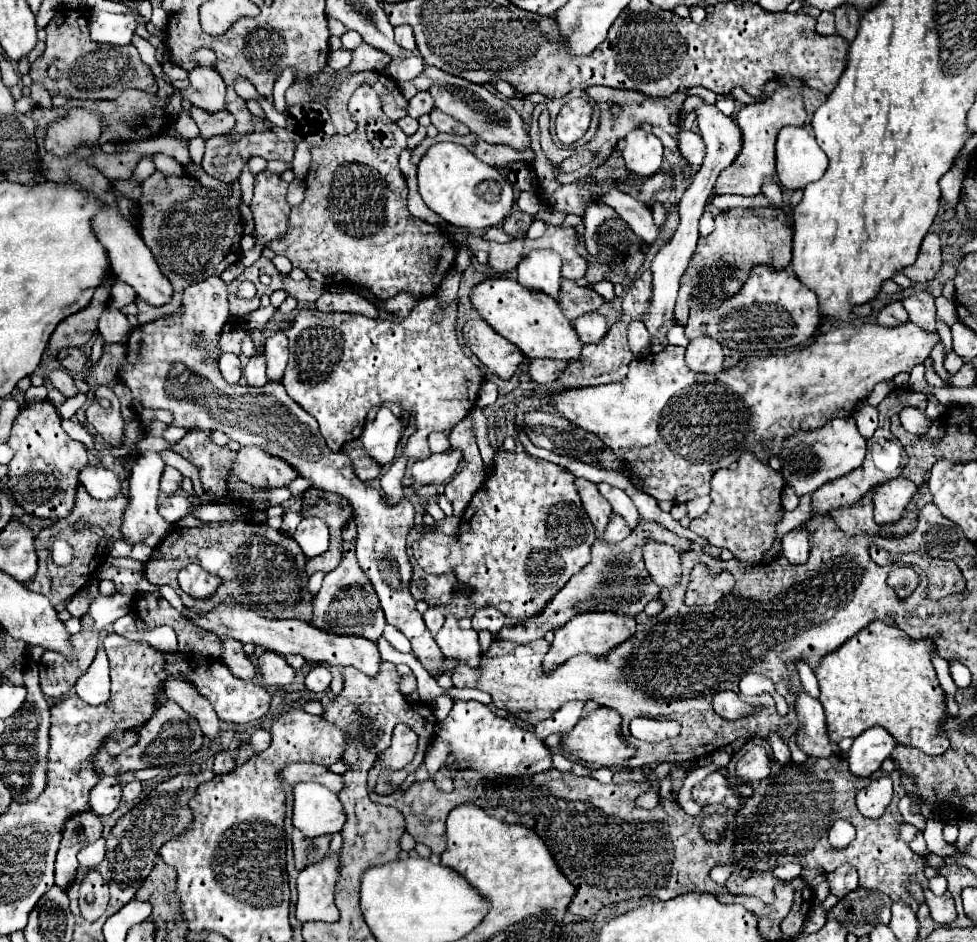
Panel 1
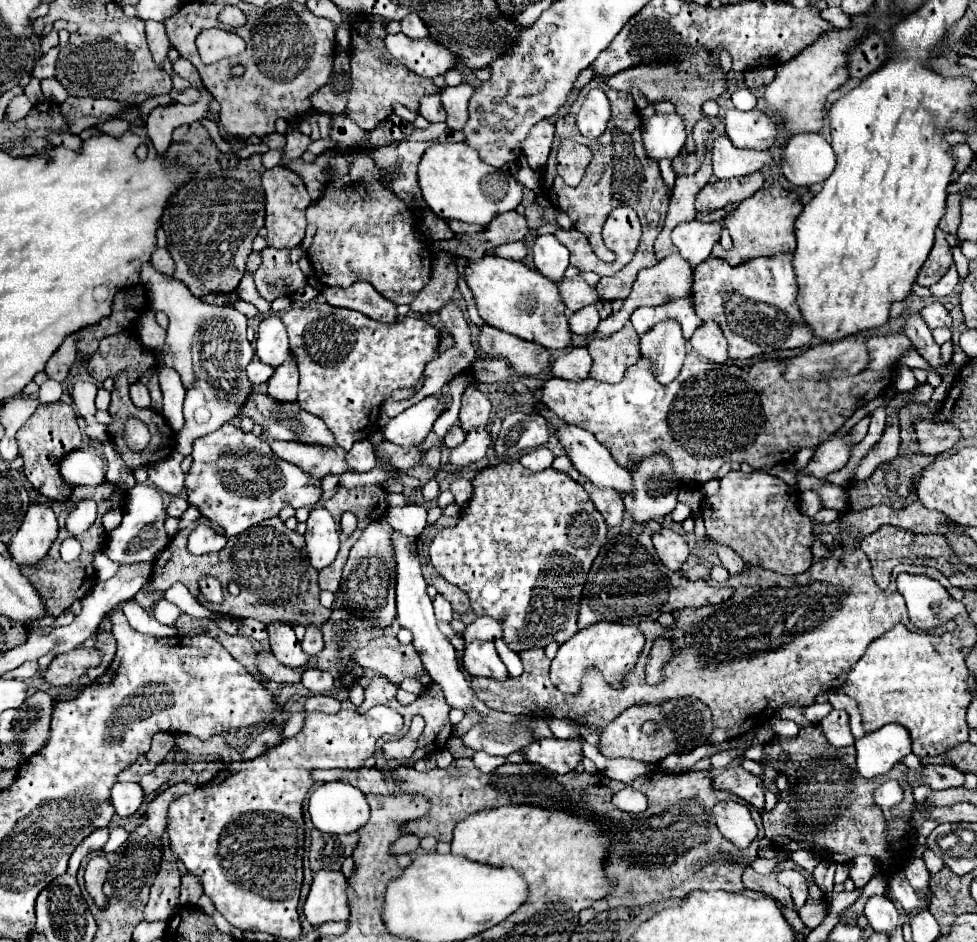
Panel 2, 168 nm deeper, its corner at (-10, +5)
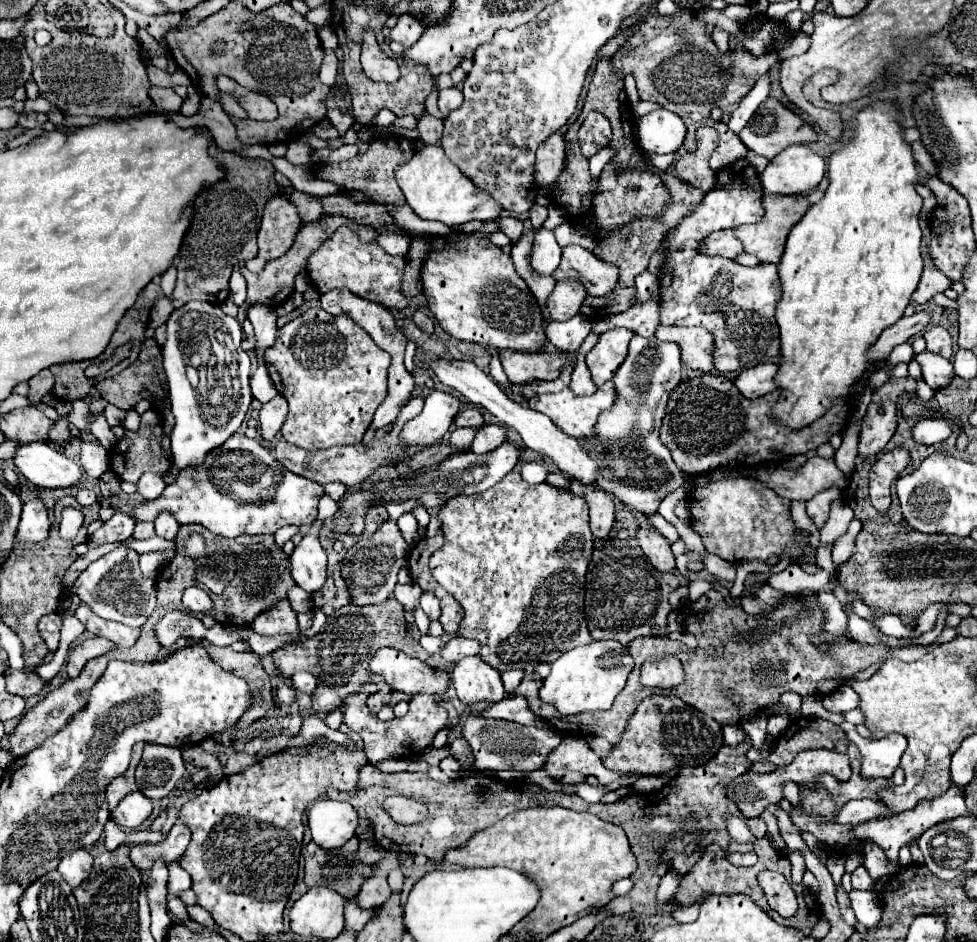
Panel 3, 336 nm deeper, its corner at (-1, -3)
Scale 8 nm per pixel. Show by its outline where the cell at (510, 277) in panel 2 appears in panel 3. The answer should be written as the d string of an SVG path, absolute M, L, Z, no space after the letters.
M497 218L487 220L483 228L473 234L453 230L449 234L453 240L443 240L443 248L429 248L421 268L427 306L441 328L461 342L483 344L497 350L543 350L547 336L543 316L533 294L515 272L511 256L503 254L499 246L485 240L497 230Z

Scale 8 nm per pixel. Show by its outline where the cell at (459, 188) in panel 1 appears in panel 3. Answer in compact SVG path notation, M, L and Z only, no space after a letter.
M423 146L411 160L395 168L395 178L405 194L407 204L423 220L437 220L447 226L461 226L469 220L491 220L503 214L501 206L485 192L479 192L473 182L447 160L441 146Z

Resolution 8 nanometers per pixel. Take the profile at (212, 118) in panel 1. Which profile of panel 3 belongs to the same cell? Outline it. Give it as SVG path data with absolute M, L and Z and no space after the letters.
M151 86L151 88L149 88L149 96L151 96L151 100L155 102L157 110L163 110L163 112L179 112L179 108L181 108L181 104L183 104L183 98L177 96L173 88Z

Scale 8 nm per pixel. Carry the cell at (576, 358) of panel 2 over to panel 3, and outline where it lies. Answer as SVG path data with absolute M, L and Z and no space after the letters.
M591 334L583 346L579 348L579 360L575 362L575 368L573 368L573 374L571 374L571 390L577 394L577 396L585 396L585 394L593 394L597 390L595 382L591 380L591 374L589 374L589 368L585 364L585 350L589 350L593 344L597 342L597 336Z

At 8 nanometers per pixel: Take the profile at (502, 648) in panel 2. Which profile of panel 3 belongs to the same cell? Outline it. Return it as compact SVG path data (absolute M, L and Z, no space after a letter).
M509 670L509 672L503 672L501 678L503 678L503 684L505 684L505 692L511 694L511 692L515 692L515 688L521 684L523 672L521 672L521 670Z

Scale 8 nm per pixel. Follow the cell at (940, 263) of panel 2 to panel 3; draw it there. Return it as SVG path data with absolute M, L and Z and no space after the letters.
M925 236L925 238L921 240L921 244L923 244L923 262L925 262L925 270L923 270L919 288L913 292L913 302L915 302L915 304L925 304L925 302L929 302L935 294L945 292L945 290L951 286L951 280L947 280L947 276L943 276L943 274L935 268L933 260L927 256L929 238Z

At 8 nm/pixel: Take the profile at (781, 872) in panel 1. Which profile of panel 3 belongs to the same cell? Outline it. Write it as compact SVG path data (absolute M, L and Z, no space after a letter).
M669 872L661 878L661 884L659 884L659 890L657 890L657 904L663 904L667 902L669 898L675 896L675 890L677 890L677 882L681 878L675 874L675 872Z

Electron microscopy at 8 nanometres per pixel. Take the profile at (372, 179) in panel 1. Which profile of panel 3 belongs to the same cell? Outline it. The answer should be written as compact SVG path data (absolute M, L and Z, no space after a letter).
M341 226L323 246L311 254L307 262L307 274L313 282L313 286L325 294L333 288L347 288L353 294L383 304L385 308L397 308L403 310L409 304L409 298L401 292L401 276L405 268L403 256L391 256L387 254L377 242L363 244L355 232L351 232L347 226Z

